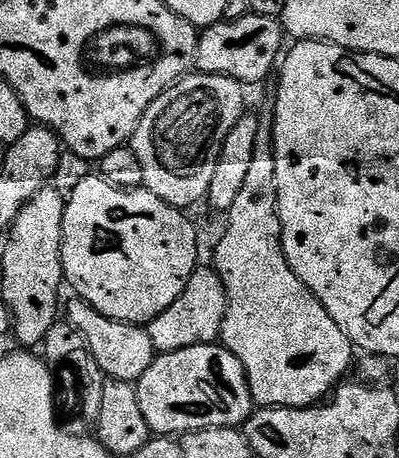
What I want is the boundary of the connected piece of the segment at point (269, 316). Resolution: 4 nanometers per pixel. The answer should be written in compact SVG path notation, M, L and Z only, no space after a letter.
M275 88L262 90L260 89L258 91L260 94L259 111L257 111L256 115L257 144L253 148L253 161L250 164L249 172L245 175L241 192L237 196L233 208L226 211L227 231L220 236L219 243L215 246L215 262L213 261L213 268L221 276L221 280L225 284L225 292L227 293L227 311L225 312L225 320L223 321L221 342L229 352L233 352L233 356L237 356L237 360L241 360L241 364L247 373L247 383L251 389L252 403L258 404L263 408L269 406L314 406L322 403L334 391L335 387L344 381L345 375L343 373L351 366L353 347L349 339L345 336L345 332L341 332L341 328L337 328L333 316L329 316L329 312L325 312L325 308L319 303L317 296L313 296L313 292L309 292L309 288L305 288L303 281L289 268L289 260L283 251L283 233L281 232L281 220L279 219L277 180L275 179L275 173L277 172L277 164L275 163L275 110L276 98L279 95L279 91Z

